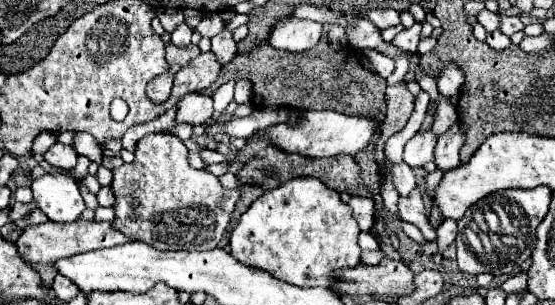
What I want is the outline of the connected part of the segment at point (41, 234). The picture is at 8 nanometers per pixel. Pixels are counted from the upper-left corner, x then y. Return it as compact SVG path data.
M78 219L74 223L46 221L42 225L26 227L24 233L20 235L20 239L16 241L16 247L22 255L22 259L28 261L28 263L54 263L62 257L72 257L72 255L78 255L78 253L96 251L96 249L104 249L104 247L116 247L116 245L124 245L128 241L130 241L130 237L116 231L112 227L112 223L98 223L98 221Z

